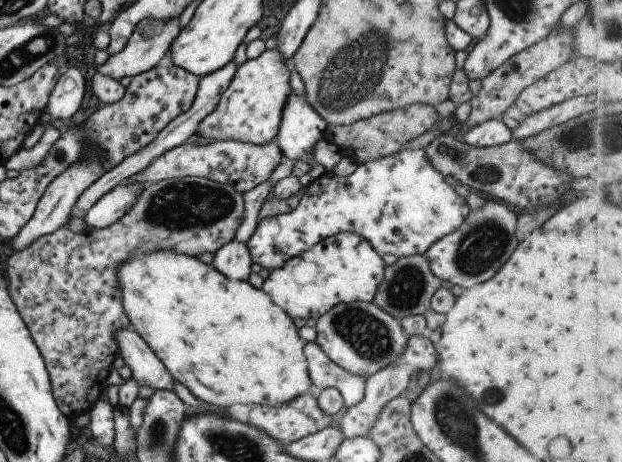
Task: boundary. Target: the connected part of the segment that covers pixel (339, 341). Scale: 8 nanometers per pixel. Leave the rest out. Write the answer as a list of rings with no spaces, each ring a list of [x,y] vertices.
[[[356,301],[338,304],[320,316],[315,328],[318,333],[315,344],[324,350],[326,357],[342,370],[364,378],[370,378],[382,368],[392,366],[406,352],[410,342],[400,322],[374,303]]]

